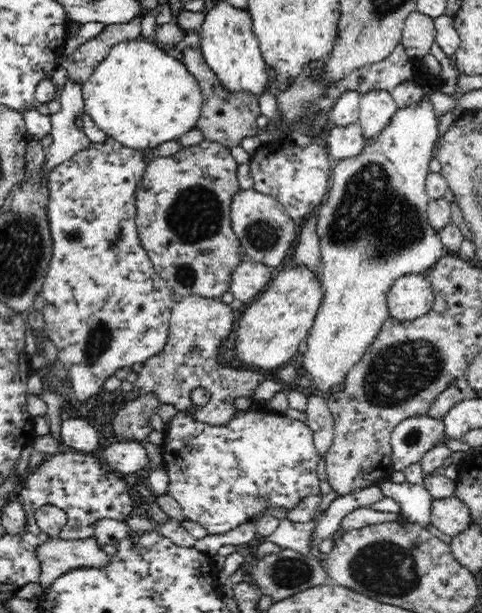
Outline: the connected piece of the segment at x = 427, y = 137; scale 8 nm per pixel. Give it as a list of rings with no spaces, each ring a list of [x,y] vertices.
[[[426,80],[421,83],[422,97],[416,101],[404,107],[397,107],[396,113],[390,117],[391,121],[389,125],[386,125],[385,129],[382,129],[378,136],[366,141],[363,151],[352,158],[342,159],[333,162],[332,171],[330,175],[330,187],[327,192],[326,203],[322,203],[322,207],[318,209],[318,221],[317,232],[320,238],[320,251],[322,254],[321,265],[321,286],[323,291],[323,300],[316,313],[313,326],[307,335],[307,349],[303,355],[302,365],[304,365],[304,371],[309,374],[309,379],[313,383],[312,389],[326,391],[332,391],[334,385],[338,385],[344,381],[346,374],[361,360],[361,357],[366,353],[366,350],[372,341],[376,339],[378,331],[380,331],[382,324],[386,319],[390,318],[389,307],[387,304],[387,293],[390,286],[398,279],[408,274],[424,274],[431,270],[431,268],[442,258],[442,251],[444,246],[440,242],[440,236],[434,232],[430,222],[428,222],[428,207],[430,198],[426,192],[426,178],[430,171],[431,160],[435,157],[435,149],[440,143],[439,122],[440,116],[436,115],[434,111],[434,104],[430,100],[430,96],[438,90],[438,84],[433,83],[431,80]]]

